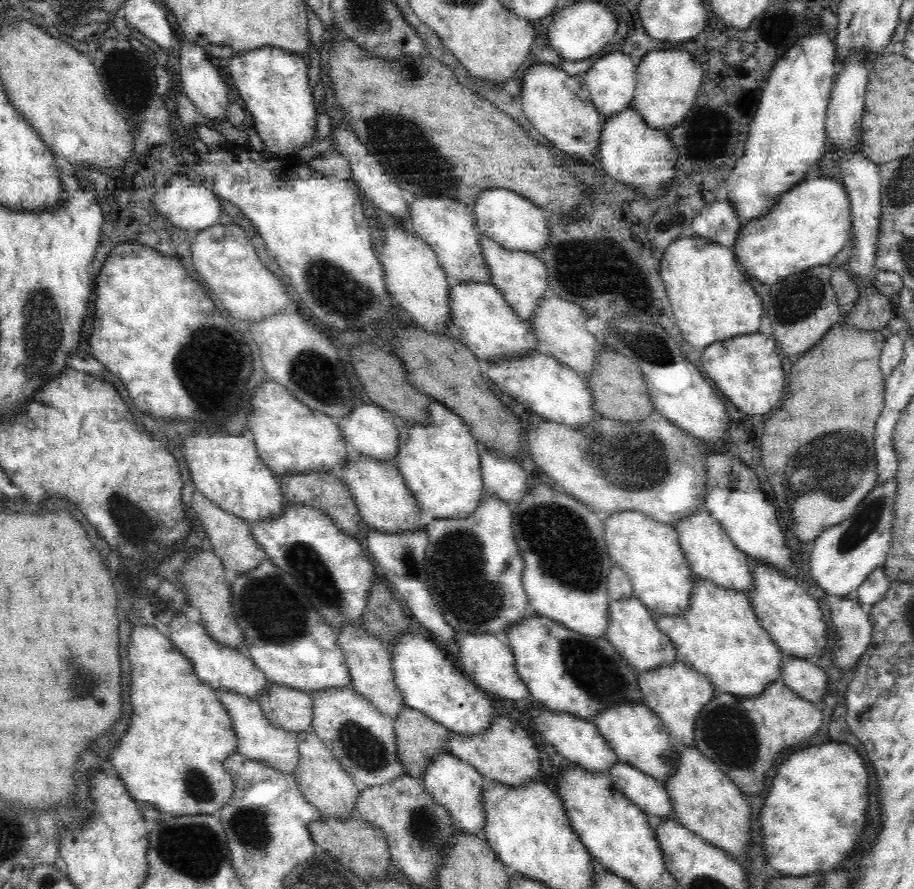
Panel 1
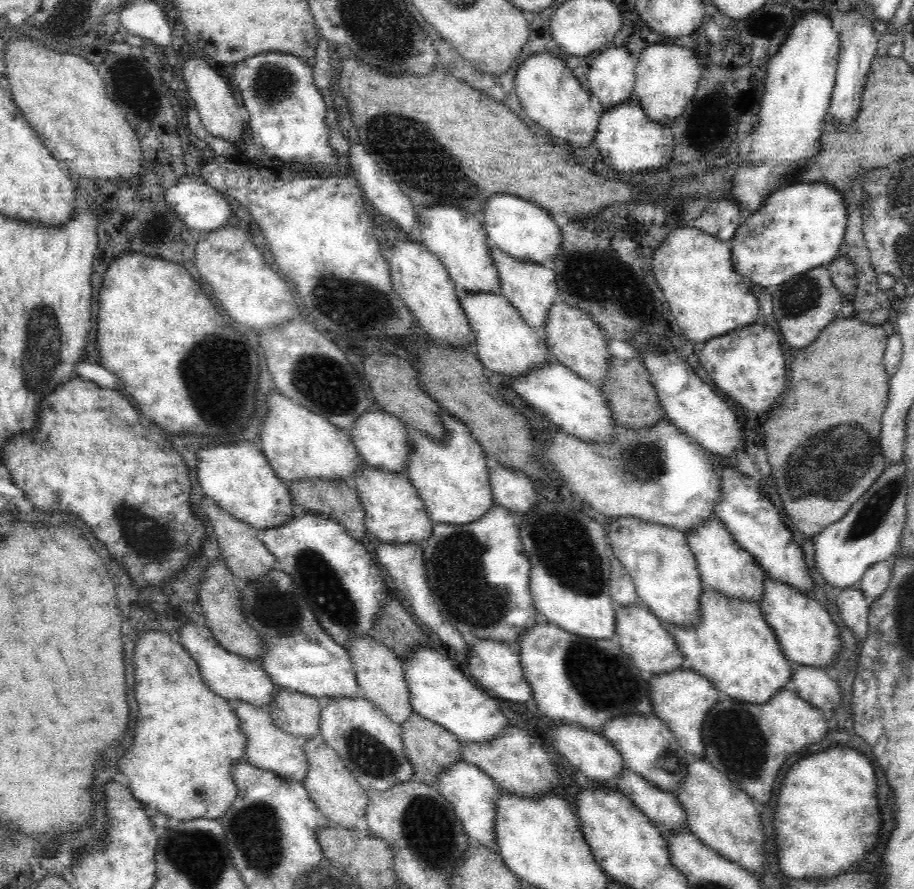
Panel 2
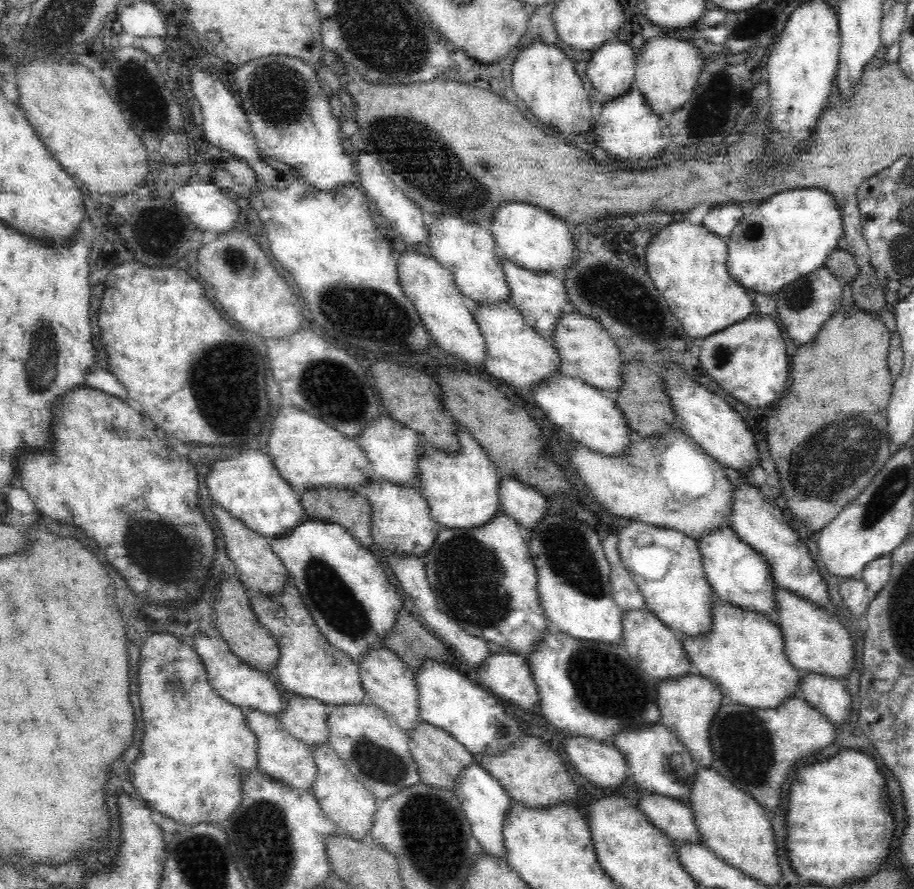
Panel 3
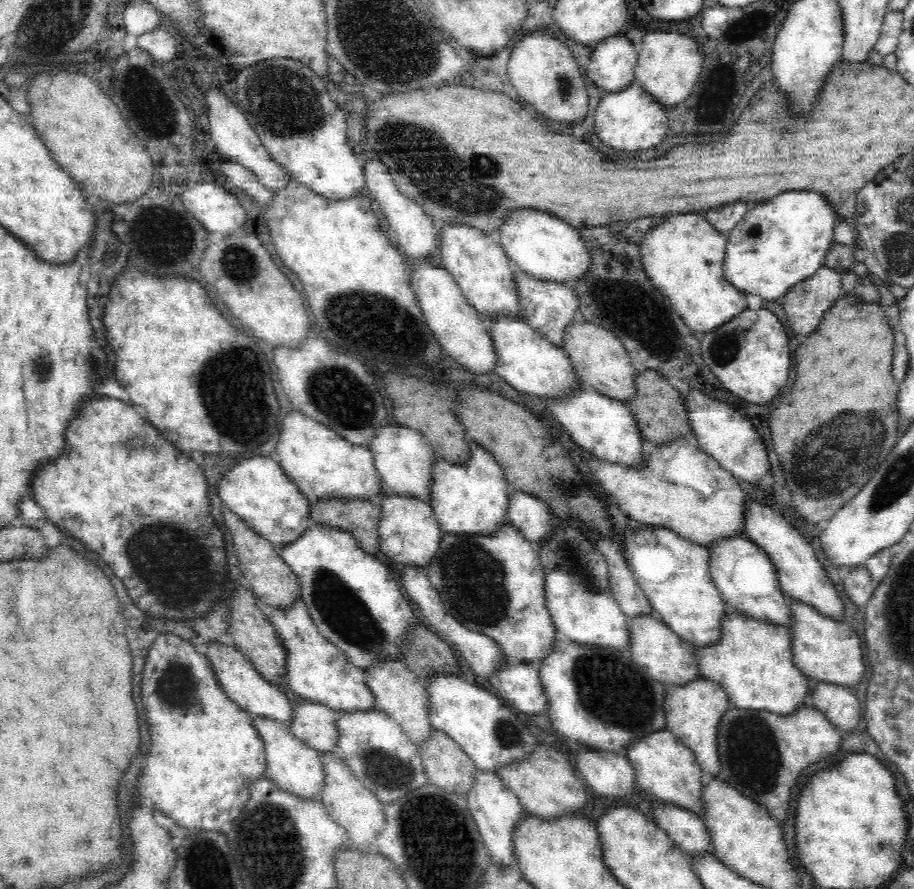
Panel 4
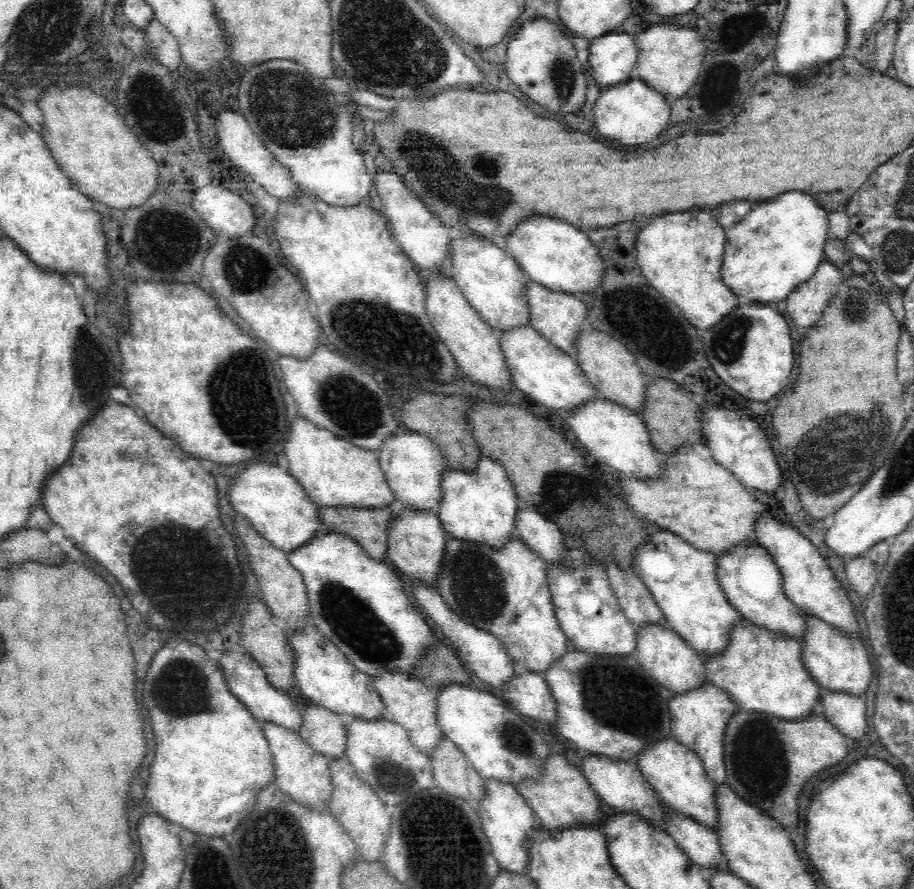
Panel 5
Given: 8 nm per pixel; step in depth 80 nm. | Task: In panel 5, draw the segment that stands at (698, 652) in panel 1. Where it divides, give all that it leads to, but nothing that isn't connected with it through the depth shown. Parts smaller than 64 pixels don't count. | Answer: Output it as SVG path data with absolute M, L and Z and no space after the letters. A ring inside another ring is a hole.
M747 619L738 621L730 630L729 645L718 657L705 658L707 680L718 688L724 689L739 711L764 713L783 721L800 721L814 712L821 713L823 689L809 675L801 662L802 643L783 637L750 623Z

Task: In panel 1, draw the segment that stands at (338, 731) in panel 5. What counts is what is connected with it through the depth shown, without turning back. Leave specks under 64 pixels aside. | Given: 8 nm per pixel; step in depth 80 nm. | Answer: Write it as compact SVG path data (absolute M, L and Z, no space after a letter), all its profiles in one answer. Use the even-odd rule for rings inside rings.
M268 682L255 702L270 724L294 733L310 730L312 699L308 692Z

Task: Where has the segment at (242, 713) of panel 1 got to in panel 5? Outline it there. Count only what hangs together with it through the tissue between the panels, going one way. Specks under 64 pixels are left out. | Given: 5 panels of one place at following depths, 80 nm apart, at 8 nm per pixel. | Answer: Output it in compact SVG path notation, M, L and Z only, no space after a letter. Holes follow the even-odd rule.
M263 723L260 727L273 754L276 788L290 795L299 805L330 813L329 797L332 796L333 784L329 761L308 745L298 732L274 723Z

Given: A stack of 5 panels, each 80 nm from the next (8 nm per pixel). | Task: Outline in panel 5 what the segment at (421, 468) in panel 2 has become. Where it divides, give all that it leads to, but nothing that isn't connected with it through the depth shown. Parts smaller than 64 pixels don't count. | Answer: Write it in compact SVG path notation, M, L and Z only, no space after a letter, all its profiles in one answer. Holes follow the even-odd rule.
M481 453L472 473L446 468L441 477L441 501L436 511L448 538L500 549L516 536L519 504L520 499L505 468Z

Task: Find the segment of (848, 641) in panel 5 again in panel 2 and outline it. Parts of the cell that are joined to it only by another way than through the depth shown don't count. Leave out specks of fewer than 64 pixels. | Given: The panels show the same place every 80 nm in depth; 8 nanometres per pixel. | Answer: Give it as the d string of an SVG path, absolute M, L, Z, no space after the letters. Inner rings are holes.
M768 575L764 576L762 587L764 588L757 604L758 609L790 664L816 667L832 664L840 654L842 641L838 627L820 602L795 586Z

